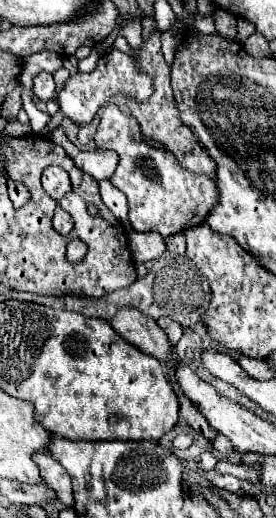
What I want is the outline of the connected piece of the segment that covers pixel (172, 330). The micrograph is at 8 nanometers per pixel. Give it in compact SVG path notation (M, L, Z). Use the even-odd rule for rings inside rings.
M161 318L161 320L159 320L159 326L161 326L161 328L163 328L163 332L167 334L167 338L169 338L171 346L175 346L175 344L179 342L181 334L183 334L183 326L181 326L179 322L171 320L171 318Z

